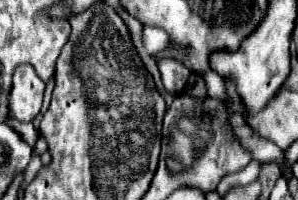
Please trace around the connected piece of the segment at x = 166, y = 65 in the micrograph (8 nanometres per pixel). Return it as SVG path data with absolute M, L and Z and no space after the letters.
M165 58L163 62L159 62L159 72L163 76L165 90L173 94L179 94L179 90L185 88L189 78L189 70L181 62L175 62L173 58Z

